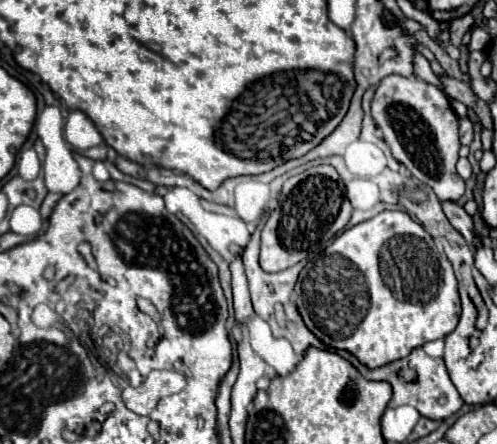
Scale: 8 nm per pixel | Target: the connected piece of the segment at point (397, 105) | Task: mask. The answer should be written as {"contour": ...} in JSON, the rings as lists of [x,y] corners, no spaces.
{"contour":[[[380,81],[372,99],[372,117],[398,163],[430,185],[446,201],[458,201],[464,193],[464,179],[456,173],[458,161],[458,117],[450,109],[446,93],[426,81]]]}

